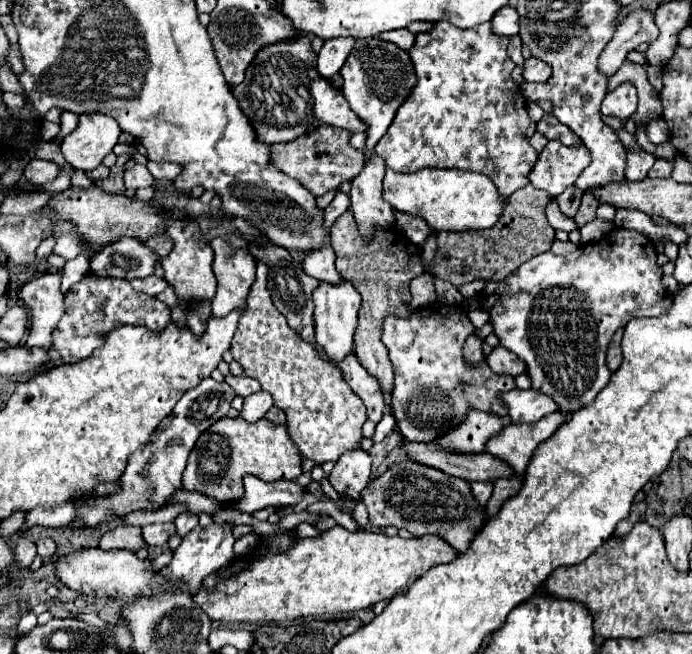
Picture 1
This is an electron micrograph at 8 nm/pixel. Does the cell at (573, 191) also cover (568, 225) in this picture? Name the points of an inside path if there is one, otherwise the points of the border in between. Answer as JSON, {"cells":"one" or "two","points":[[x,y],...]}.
{"cells":"two","points":[[555,197],[555,200],[557,201],[558,207],[561,209],[561,212],[565,216],[574,219]]}

